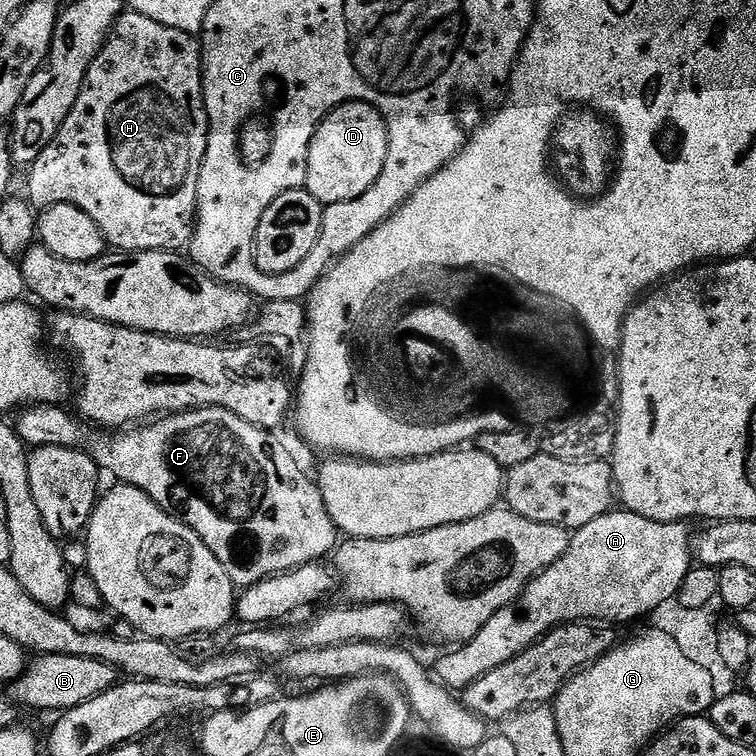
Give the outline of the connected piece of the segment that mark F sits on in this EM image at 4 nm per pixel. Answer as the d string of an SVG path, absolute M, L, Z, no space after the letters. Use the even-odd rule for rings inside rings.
M33 404L25 406L15 413L14 427L18 438L29 449L45 448L46 446L62 446L63 448L79 448L86 450L88 455L96 461L101 469L104 468L115 479L122 484L129 484L138 490L142 490L148 495L160 508L165 508L167 512L178 514L180 519L184 521L186 526L190 526L190 530L194 530L194 534L198 534L198 538L202 538L202 542L206 542L206 546L210 550L210 554L214 554L214 558L218 558L218 562L222 562L222 570L226 570L226 574L230 574L233 584L237 586L247 586L257 584L259 580L265 580L268 576L279 576L281 572L289 572L291 568L300 568L303 564L314 564L325 559L324 555L331 553L337 547L338 529L334 521L330 518L330 514L326 510L326 502L322 498L317 481L312 480L306 473L300 469L300 464L294 457L288 453L288 448L280 440L275 440L273 433L267 428L259 428L250 422L246 422L238 414L234 414L225 408L192 408L188 412L174 412L165 414L159 418L153 419L151 422L141 423L139 426L129 427L127 430L117 431L115 434L100 434L104 436L95 436L93 425L85 422L79 415L70 413L64 409L64 406L55 404Z

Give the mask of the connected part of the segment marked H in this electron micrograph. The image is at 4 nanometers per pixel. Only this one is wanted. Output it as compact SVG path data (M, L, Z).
M131 10L120 13L112 28L112 35L102 46L102 50L94 58L90 70L84 79L82 90L58 134L38 154L38 158L27 169L28 193L26 199L33 209L43 210L55 204L69 204L86 210L98 222L98 230L102 230L105 245L118 252L180 252L192 243L192 231L196 229L196 195L198 194L198 174L200 163L206 154L208 145L208 129L210 127L210 109L204 104L204 73L202 71L202 49L200 41L191 32L174 30L170 26L162 26L162 22L154 22L154 18L146 18L146 14L138 14Z

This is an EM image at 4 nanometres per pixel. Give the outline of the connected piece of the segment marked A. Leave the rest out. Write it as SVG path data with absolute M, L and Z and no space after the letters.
M613 510L602 518L594 518L594 522L586 522L586 526L571 533L562 558L529 580L515 604L507 604L498 610L498 614L494 614L494 618L490 618L490 622L486 622L486 626L482 626L482 630L478 630L478 634L467 644L449 651L452 652L449 656L437 658L436 672L434 668L436 683L443 684L449 690L463 690L482 674L522 654L560 624L569 624L575 620L605 620L608 624L625 626L631 620L640 620L650 615L667 600L675 601L680 595L686 574L694 566L694 536L688 533L688 528L689 525L684 522L654 522L627 510Z

